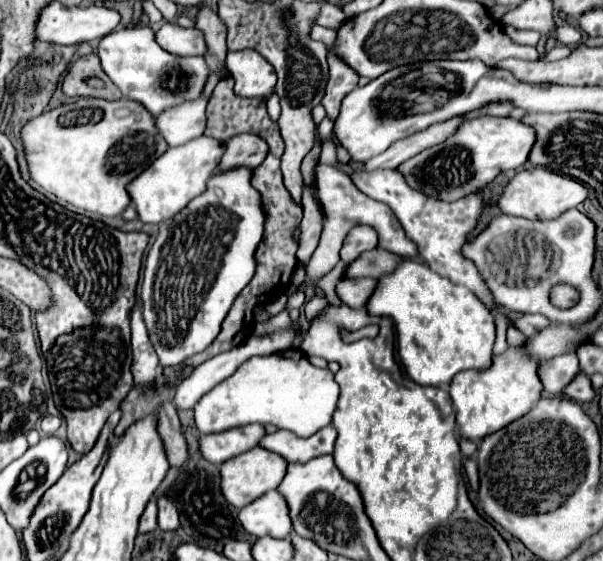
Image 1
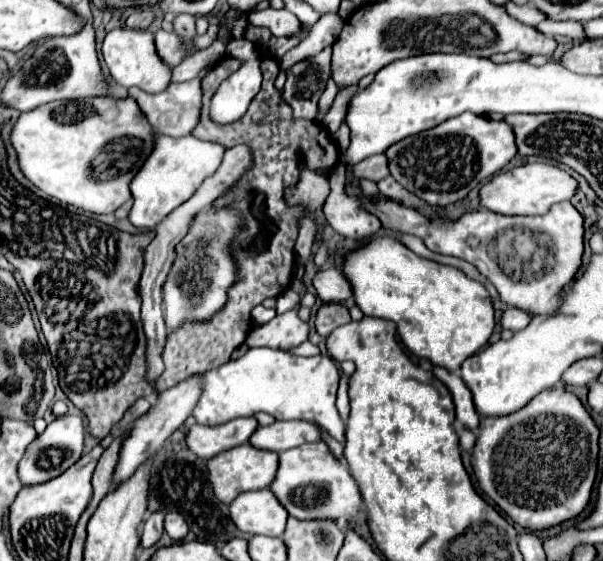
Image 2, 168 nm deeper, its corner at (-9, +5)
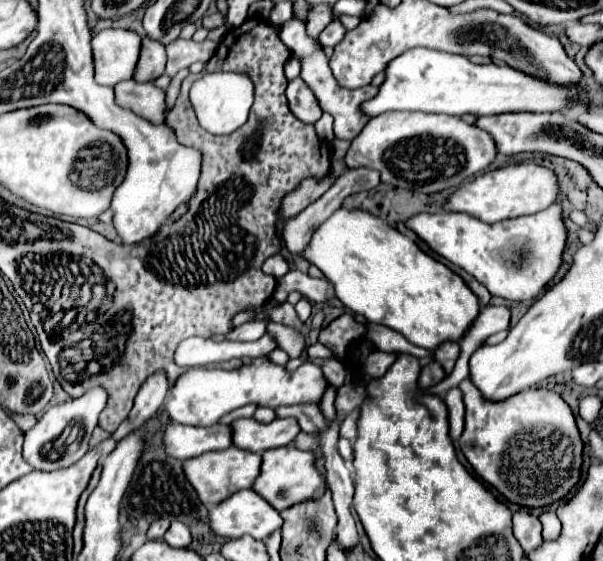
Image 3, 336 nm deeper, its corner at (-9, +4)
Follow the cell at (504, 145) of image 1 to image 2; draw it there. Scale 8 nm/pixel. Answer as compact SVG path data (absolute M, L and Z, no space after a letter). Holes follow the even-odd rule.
M473 112L449 118L427 132L407 136L385 150L391 176L431 206L447 206L465 198L469 190L495 176L515 154L513 130L503 120L495 122Z

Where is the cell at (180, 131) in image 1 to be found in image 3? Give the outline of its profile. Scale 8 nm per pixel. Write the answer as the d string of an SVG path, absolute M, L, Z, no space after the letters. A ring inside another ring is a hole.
M121 81L115 87L117 103L125 109L131 109L139 117L145 117L151 123L165 123L169 113L165 91L155 87L153 83L139 83L139 81Z

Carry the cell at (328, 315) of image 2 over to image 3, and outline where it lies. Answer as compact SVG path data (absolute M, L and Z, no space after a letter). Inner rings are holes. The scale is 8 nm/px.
M343 313L321 329L319 343L329 347L335 353L335 359L343 359L347 347L361 337L365 337L365 325L357 323L351 313Z

